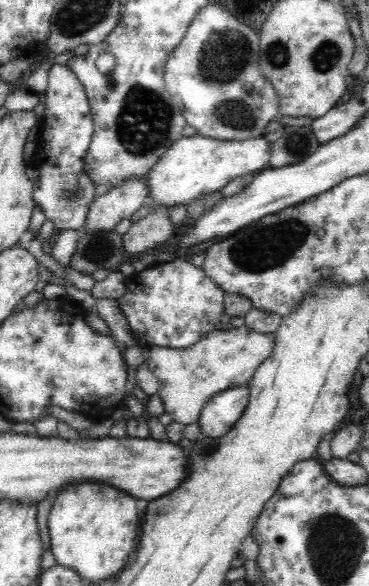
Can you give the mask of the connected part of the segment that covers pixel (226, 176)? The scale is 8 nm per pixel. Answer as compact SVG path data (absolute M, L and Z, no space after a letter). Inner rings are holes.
M201 135L183 136L161 155L147 174L149 202L169 209L177 204L187 206L193 199L205 193L221 190L235 178L267 169L270 158L271 145L263 136L230 141Z

